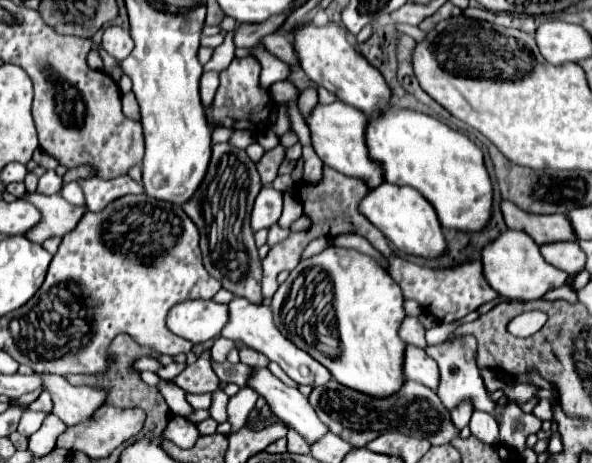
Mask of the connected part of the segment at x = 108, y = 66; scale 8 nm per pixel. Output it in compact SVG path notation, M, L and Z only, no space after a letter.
M100 45L97 48L98 53L101 55L101 58L103 60L103 70L108 73L117 83L119 83L119 79L121 79L121 75L124 74L122 71L119 62L111 57L107 52L103 49L103 47Z

